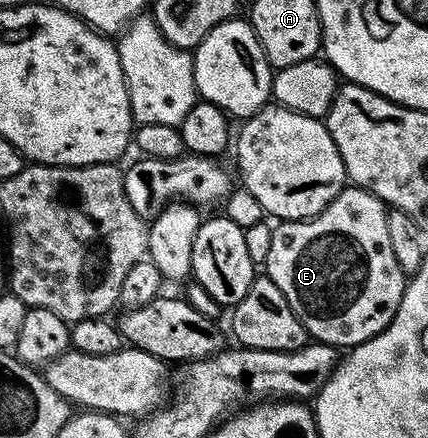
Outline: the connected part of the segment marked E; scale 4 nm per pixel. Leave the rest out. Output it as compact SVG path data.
M348 185L317 216L300 222L280 221L274 227L266 277L281 288L289 308L314 341L336 348L360 346L393 320L405 275L393 256L387 211L380 198Z

